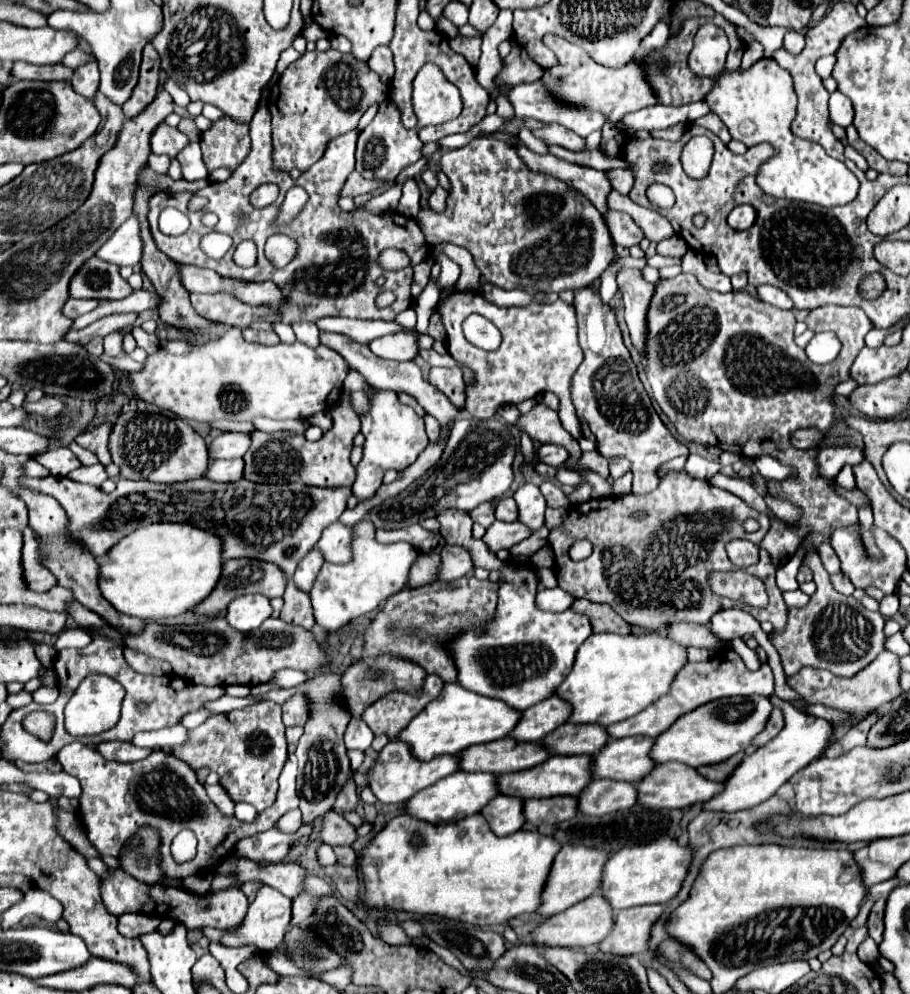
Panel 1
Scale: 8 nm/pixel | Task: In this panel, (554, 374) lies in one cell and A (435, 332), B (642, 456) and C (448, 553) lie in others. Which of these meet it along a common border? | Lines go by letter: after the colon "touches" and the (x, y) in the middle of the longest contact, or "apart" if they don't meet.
A: touches (443, 323)
B: touches (576, 369)
C: apart

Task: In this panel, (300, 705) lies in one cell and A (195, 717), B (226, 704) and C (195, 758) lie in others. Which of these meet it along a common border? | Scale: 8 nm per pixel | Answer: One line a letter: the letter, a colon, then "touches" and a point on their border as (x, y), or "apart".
A: apart
B: apart
C: touches (281, 716)

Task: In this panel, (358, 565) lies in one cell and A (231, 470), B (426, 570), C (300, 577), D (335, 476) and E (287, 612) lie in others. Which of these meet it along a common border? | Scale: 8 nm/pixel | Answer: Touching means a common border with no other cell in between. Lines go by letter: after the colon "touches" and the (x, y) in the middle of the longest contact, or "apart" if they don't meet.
A: apart
B: touches (410, 569)
C: touches (316, 577)
D: apart
E: touches (311, 607)

